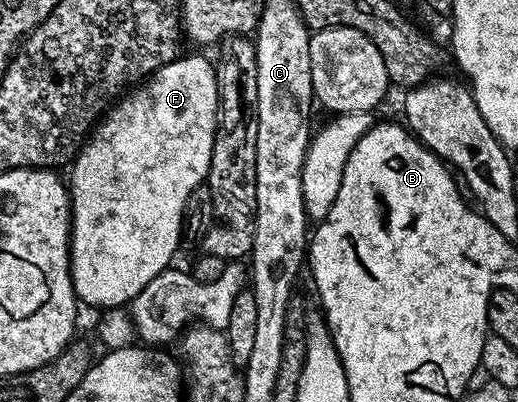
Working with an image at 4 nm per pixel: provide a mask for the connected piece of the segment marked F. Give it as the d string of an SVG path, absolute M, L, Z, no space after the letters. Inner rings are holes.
M180 55L178 60L166 64L151 73L138 86L132 87L118 102L108 107L105 115L94 125L89 139L80 147L74 157L75 169L69 176L71 194L71 281L75 287L75 295L80 301L92 304L95 310L122 308L130 305L134 297L144 290L157 274L161 274L172 263L175 251L179 248L179 236L184 235L183 212L187 209L187 199L193 190L206 181L207 172L211 168L211 155L215 141L215 125L219 114L219 83L215 77L216 65L210 64L203 56Z

